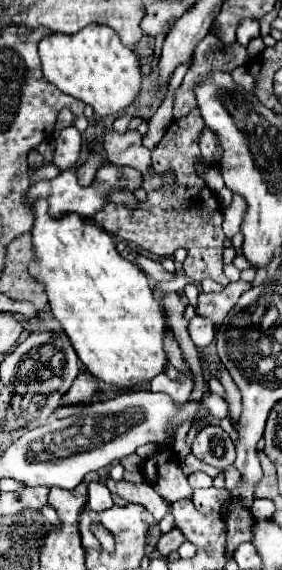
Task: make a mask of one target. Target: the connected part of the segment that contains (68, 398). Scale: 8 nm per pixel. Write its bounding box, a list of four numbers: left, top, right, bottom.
[63,371,99,403]

